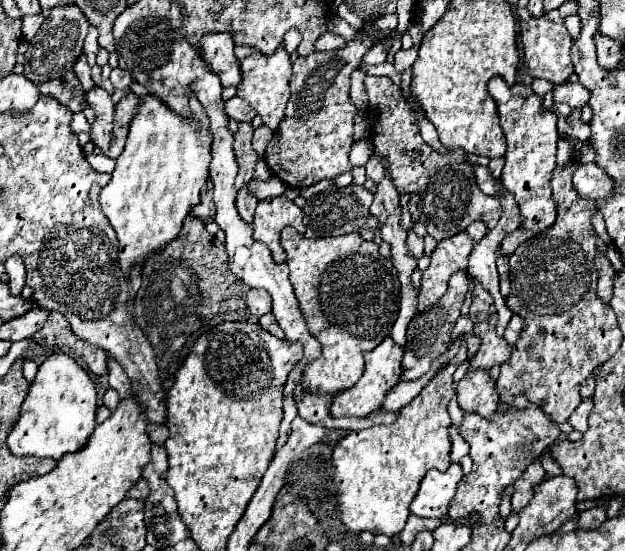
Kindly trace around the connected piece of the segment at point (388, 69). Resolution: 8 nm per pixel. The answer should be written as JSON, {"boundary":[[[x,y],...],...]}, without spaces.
{"boundary":[[[385,61],[384,63],[374,65],[374,66],[364,66],[363,70],[370,76],[387,76],[392,79],[395,85],[401,88],[401,74],[396,72],[392,63]]]}

